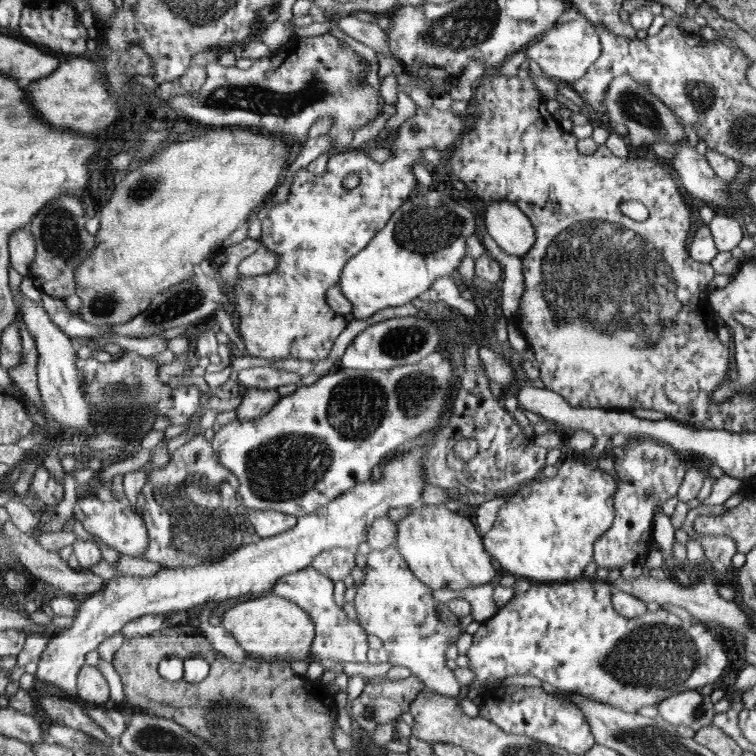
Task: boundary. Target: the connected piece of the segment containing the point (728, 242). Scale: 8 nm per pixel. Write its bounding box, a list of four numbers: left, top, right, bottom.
[706,212,744,252]

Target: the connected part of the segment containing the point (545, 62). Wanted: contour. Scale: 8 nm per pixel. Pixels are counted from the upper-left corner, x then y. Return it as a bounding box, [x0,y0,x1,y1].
[525,7,604,86]

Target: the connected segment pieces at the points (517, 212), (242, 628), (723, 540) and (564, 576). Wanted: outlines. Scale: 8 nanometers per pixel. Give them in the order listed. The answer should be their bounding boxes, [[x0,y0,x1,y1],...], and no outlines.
[[485,202,537,258],[222,594,316,660],[682,508,736,584],[483,456,617,583]]

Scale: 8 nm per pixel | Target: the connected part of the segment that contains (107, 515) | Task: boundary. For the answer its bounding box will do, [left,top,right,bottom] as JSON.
[73,491,149,558]

